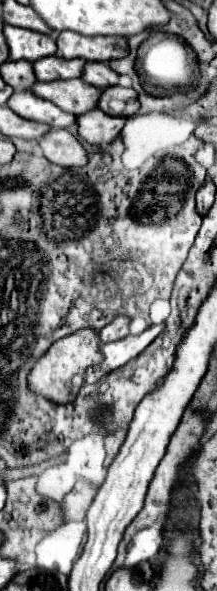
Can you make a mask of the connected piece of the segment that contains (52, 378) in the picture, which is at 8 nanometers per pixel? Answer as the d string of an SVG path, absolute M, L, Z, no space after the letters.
M79 330L71 336L65 336L65 338L57 340L55 344L51 344L51 348L37 360L37 364L33 366L33 370L27 376L29 390L33 394L39 394L39 396L47 398L53 404L69 404L69 402L73 402L79 388L83 386L85 368L101 362L101 358L103 356L99 354L99 336L97 336L97 332Z

